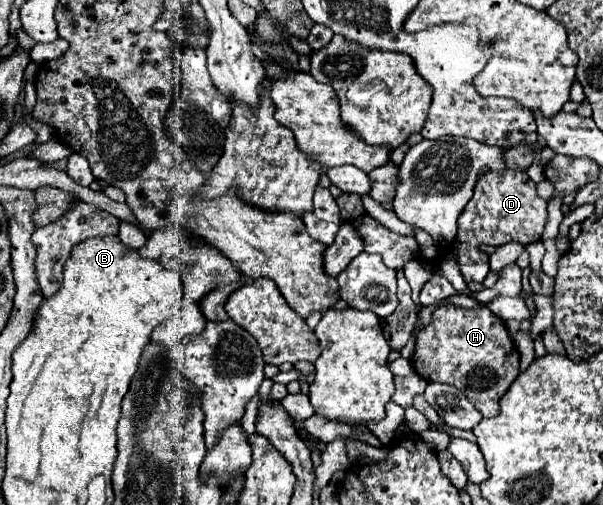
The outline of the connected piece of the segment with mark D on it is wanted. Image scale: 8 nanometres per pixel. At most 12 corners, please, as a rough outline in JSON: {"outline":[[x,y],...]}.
{"outline":[[489,170],[459,216],[465,282],[489,274],[481,244],[541,240],[547,200],[521,170]]}

